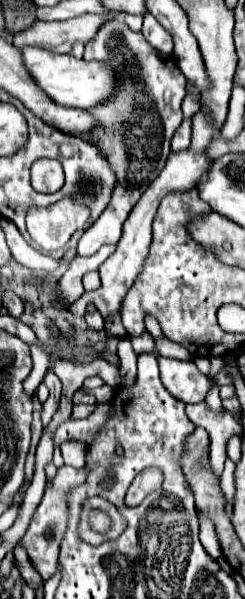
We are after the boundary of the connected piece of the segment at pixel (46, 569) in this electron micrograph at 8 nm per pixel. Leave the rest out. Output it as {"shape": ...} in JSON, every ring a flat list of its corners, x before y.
{"shape":[[61,466,57,470,57,476,53,480,53,488,45,490,45,496,41,500,41,504,37,506,27,532,23,534,23,538,19,540,19,546,25,548,25,552,29,554,29,560,33,562,35,570,43,576,43,580,47,580,49,576,53,576,55,568,57,568,57,558,59,558,59,542,65,534,67,528,67,504,65,504,65,492,71,486,77,486,85,480,85,472,71,468,71,466]]}

